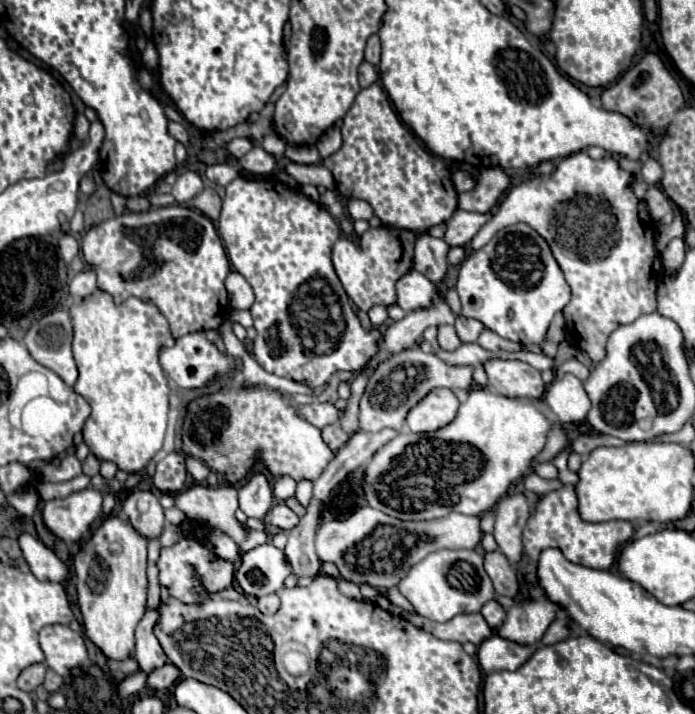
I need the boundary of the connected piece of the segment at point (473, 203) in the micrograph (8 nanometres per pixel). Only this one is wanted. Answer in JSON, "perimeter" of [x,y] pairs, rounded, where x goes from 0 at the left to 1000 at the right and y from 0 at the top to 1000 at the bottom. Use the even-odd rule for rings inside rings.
{"perimeter":[[[694,237],[685,262],[679,268],[668,268],[659,273],[659,290],[668,296],[699,298],[717,284],[719,273],[731,265],[731,256],[734,251],[722,237]]]}

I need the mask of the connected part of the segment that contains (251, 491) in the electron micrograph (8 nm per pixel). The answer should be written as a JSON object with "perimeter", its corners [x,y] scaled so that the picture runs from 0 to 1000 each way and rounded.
{"perimeter":[[[365,662],[354,679],[342,685],[345,693],[345,713],[365,727],[380,730],[383,718],[391,710],[391,682],[386,668],[377,662]]]}

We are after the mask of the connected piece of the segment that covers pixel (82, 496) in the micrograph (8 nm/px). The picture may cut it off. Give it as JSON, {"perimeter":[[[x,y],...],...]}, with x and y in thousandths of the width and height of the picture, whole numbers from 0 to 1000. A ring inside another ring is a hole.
{"perimeter":[[[124,682],[98,693],[95,699],[66,702],[60,710],[60,730],[92,761],[112,761],[132,732],[147,718],[147,693],[141,685]]]}

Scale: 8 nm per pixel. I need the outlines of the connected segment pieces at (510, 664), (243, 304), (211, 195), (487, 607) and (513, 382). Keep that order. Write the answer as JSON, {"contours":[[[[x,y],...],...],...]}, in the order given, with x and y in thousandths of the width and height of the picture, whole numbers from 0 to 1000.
{"contours":[[[[708,889],[688,903],[685,923],[699,943],[717,940],[717,937],[740,940],[745,937],[745,931],[751,931],[751,926],[757,926],[757,920],[763,920],[763,915],[768,915],[768,906],[745,903],[717,889]]],[[[331,380],[322,399],[325,399],[334,430],[360,433],[360,427],[365,424],[365,408],[363,408],[360,396],[342,380]]],[[[296,262],[291,270],[285,270],[276,279],[276,290],[282,290],[296,304],[302,304],[305,310],[311,310],[317,304],[317,296],[319,296],[319,282],[317,282],[314,270],[305,262]]],[[[705,839],[702,845],[696,845],[691,859],[696,861],[696,867],[705,875],[705,881],[717,881],[725,873],[725,867],[728,867],[728,856],[714,839]]],[[[702,503],[696,508],[702,536],[728,556],[777,559],[783,553],[783,534],[777,520],[742,503]]]]}

